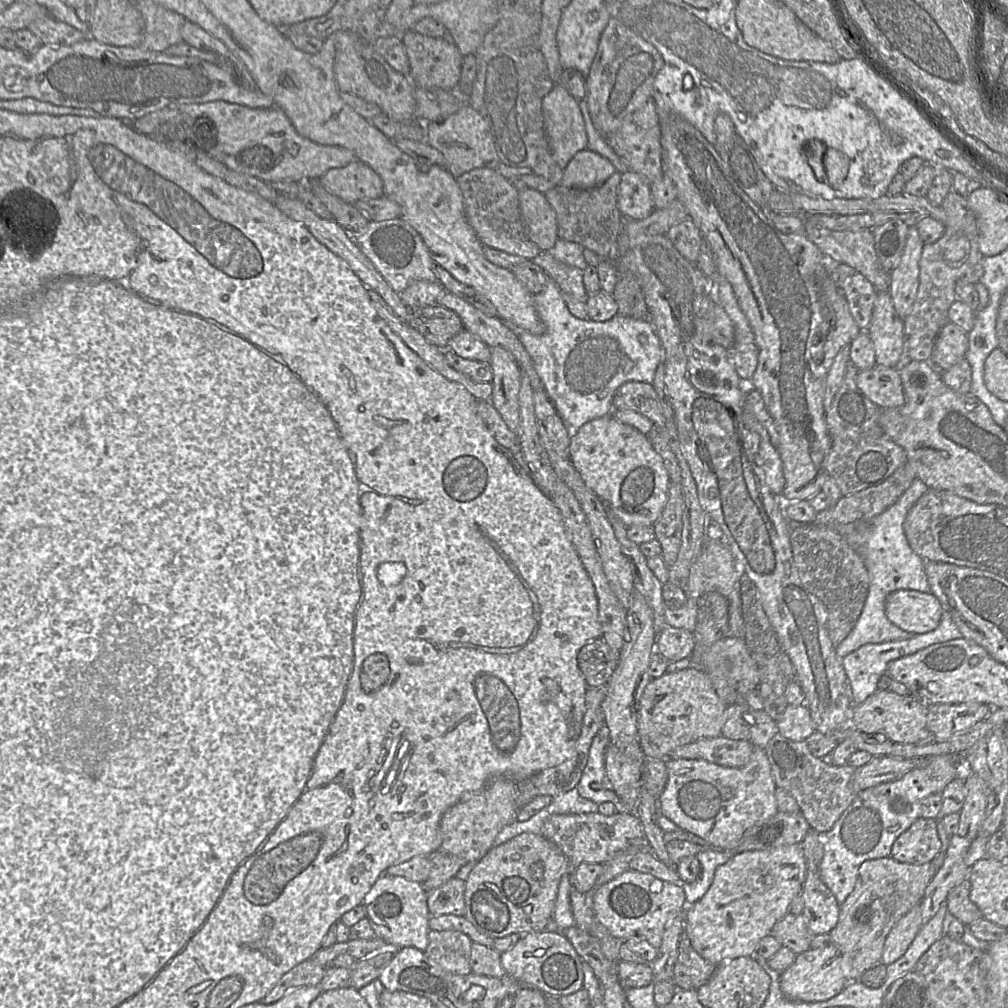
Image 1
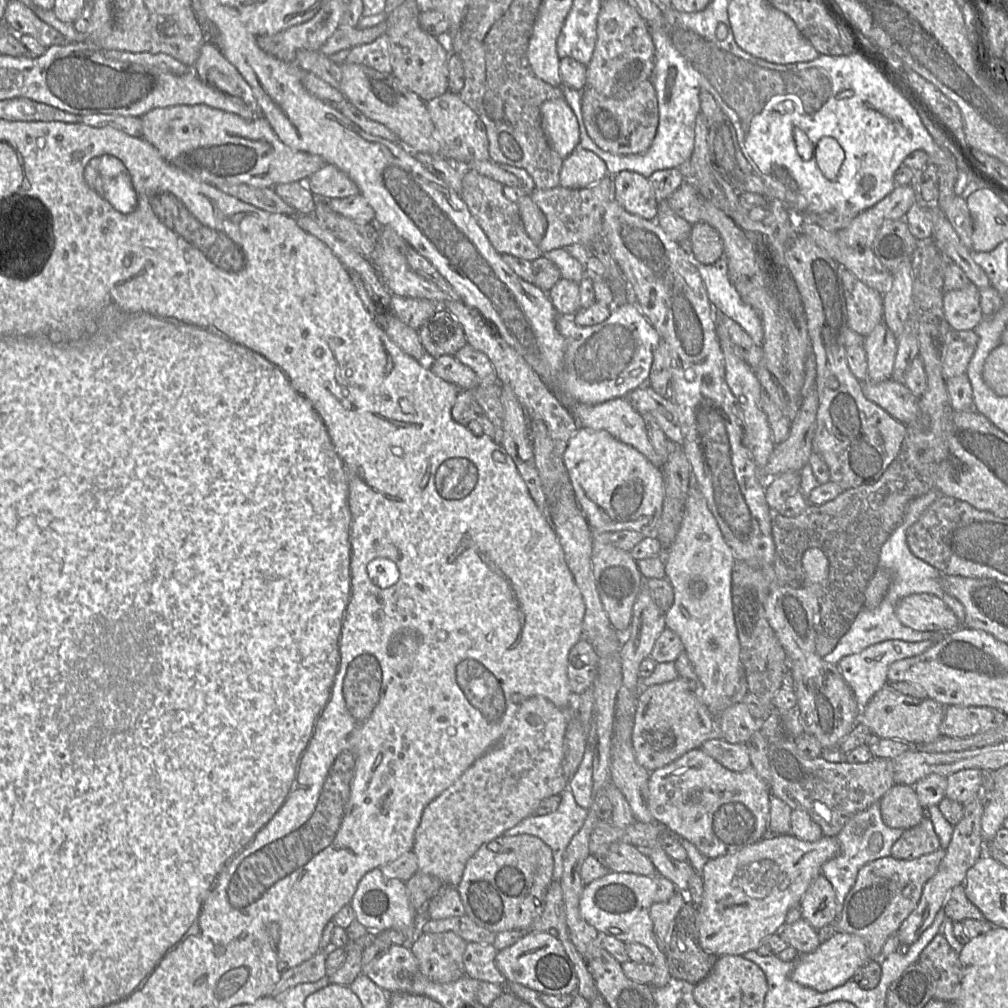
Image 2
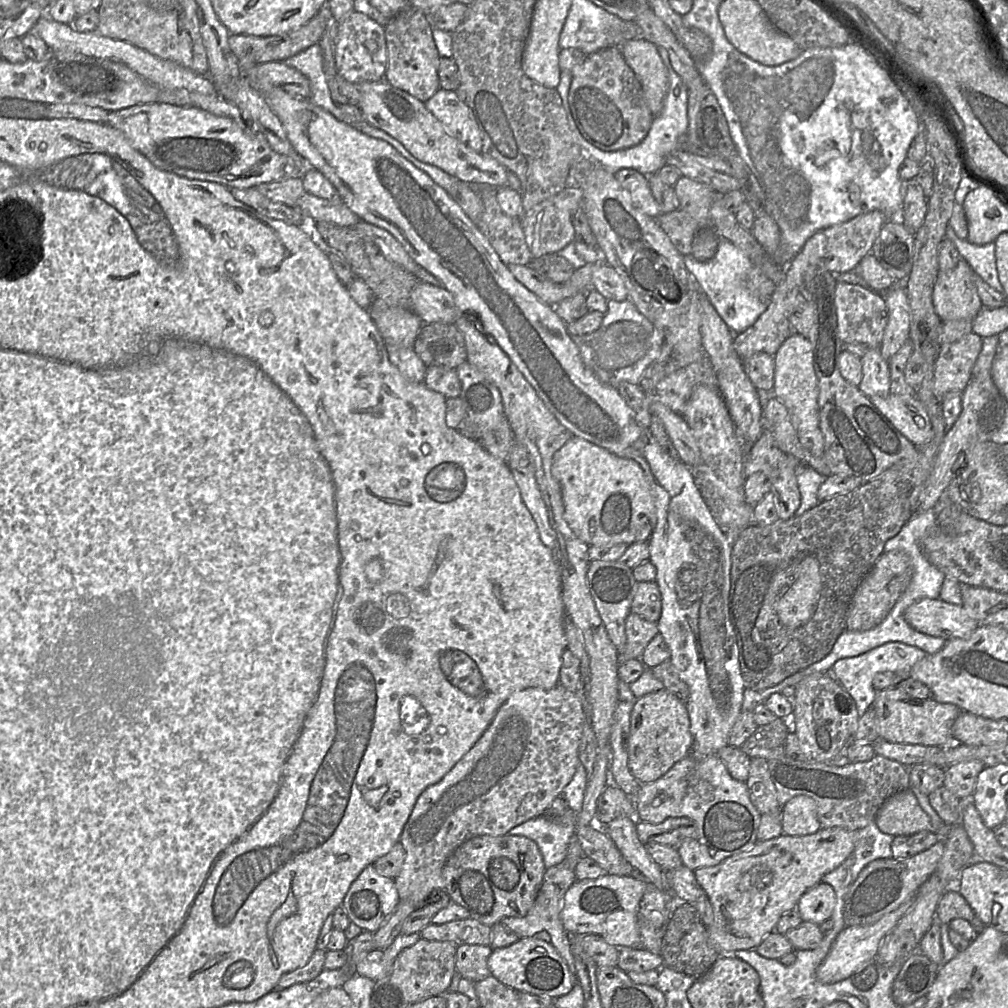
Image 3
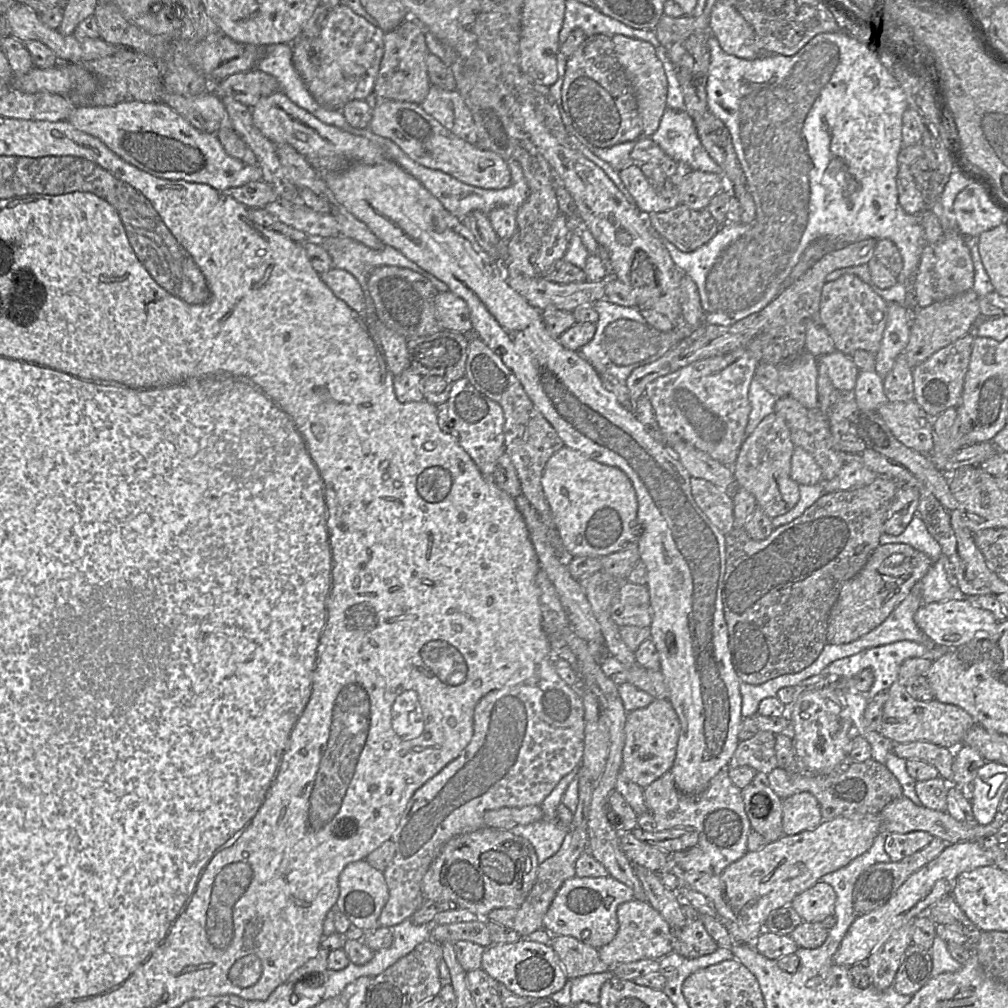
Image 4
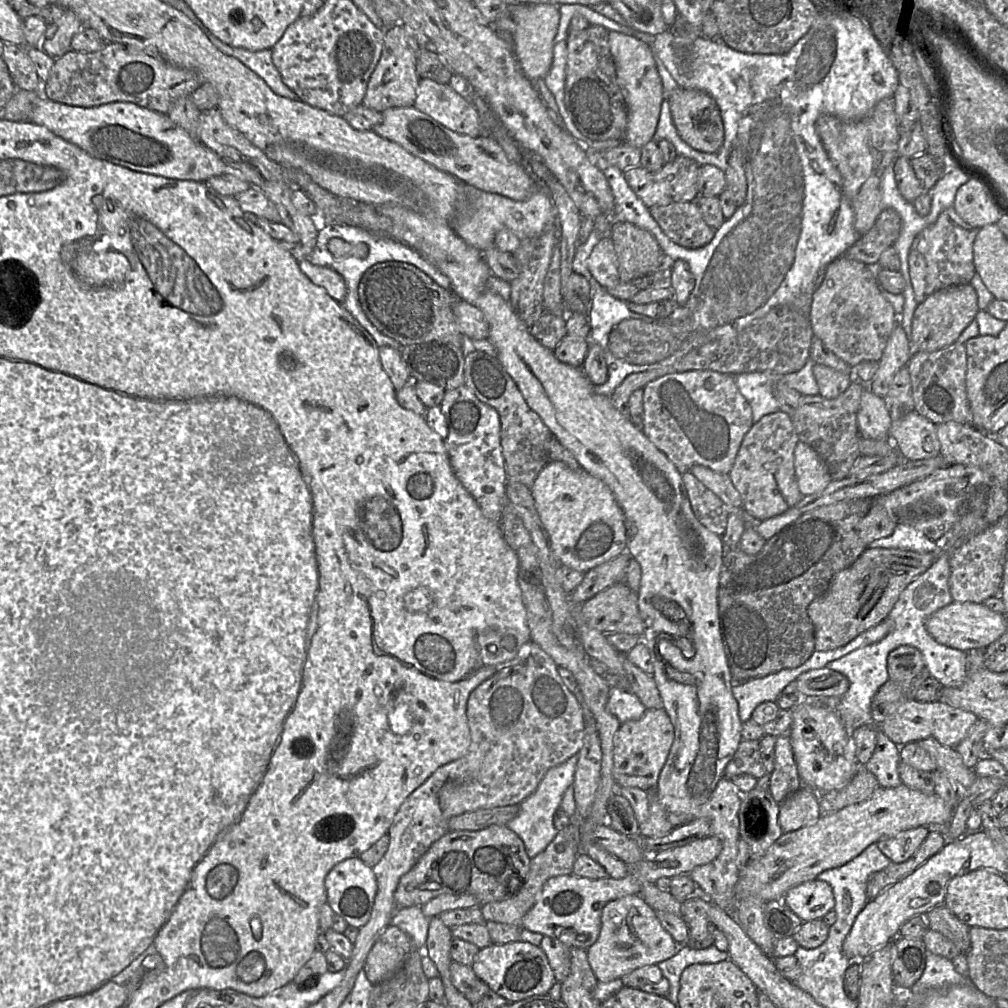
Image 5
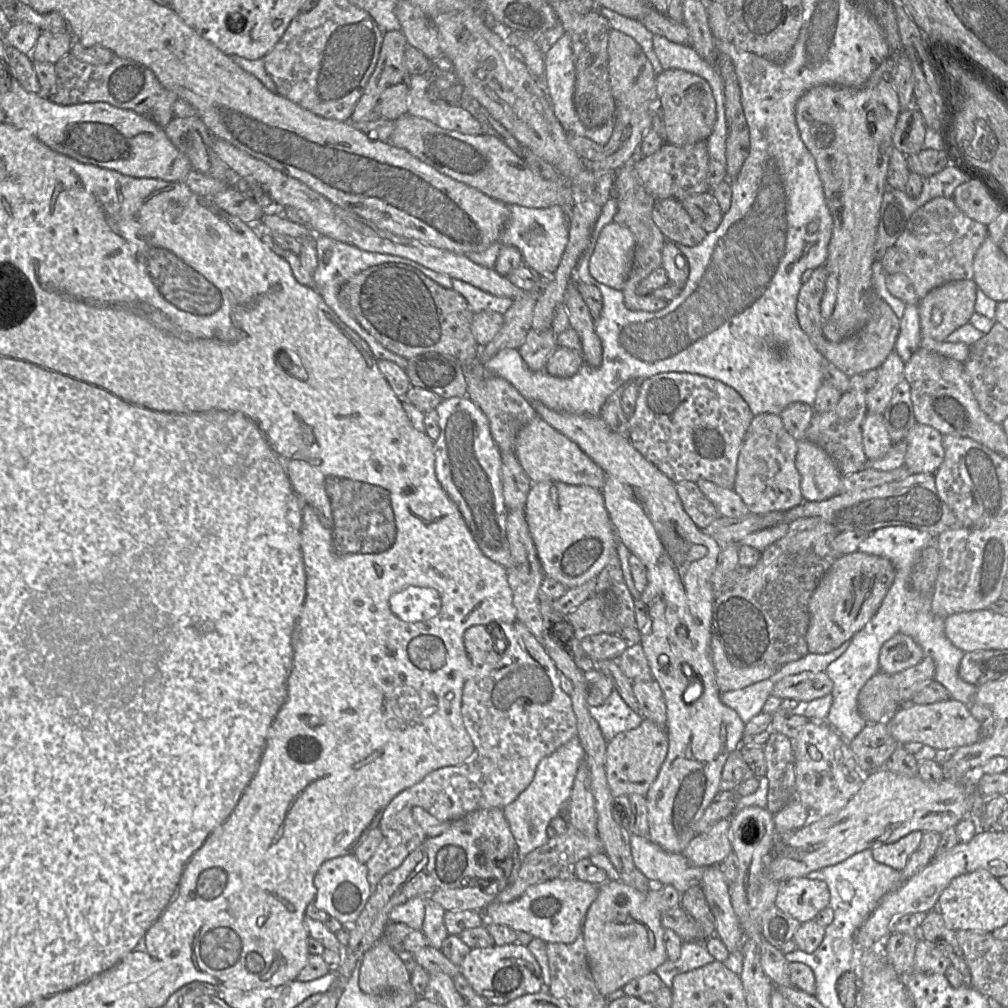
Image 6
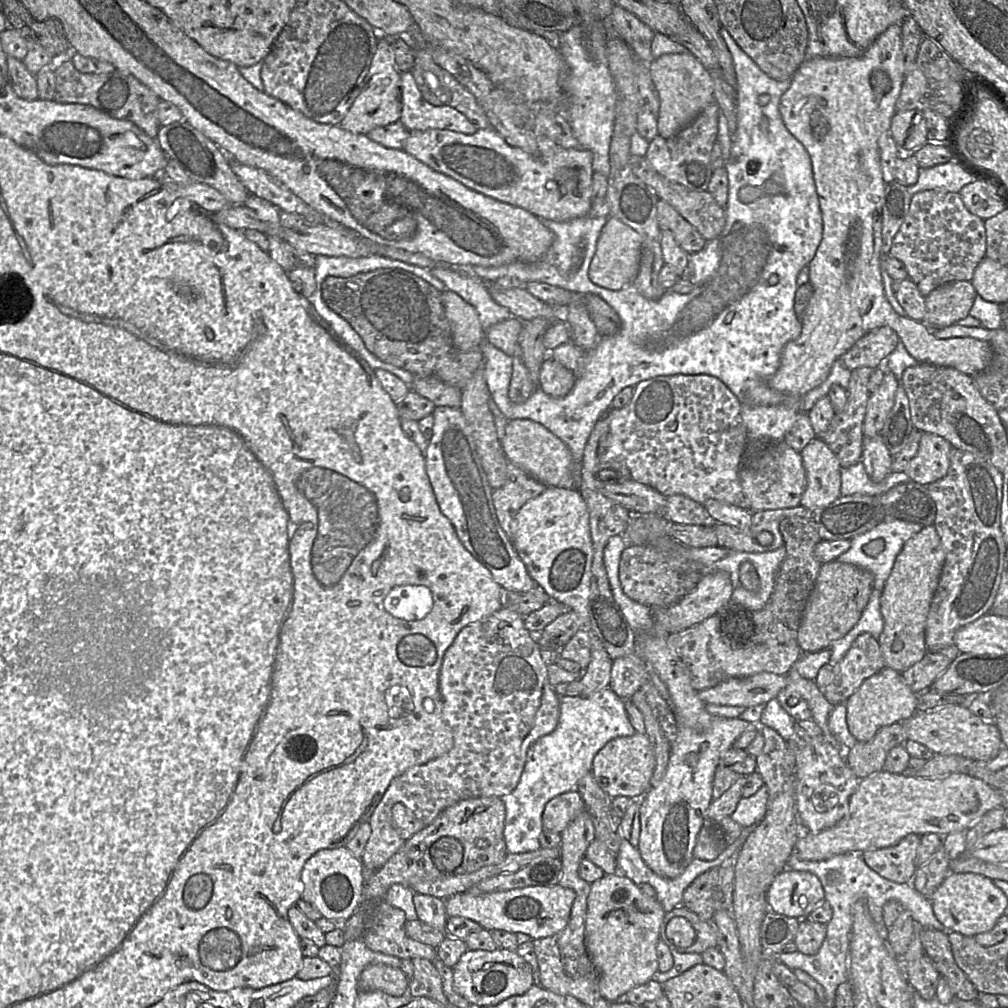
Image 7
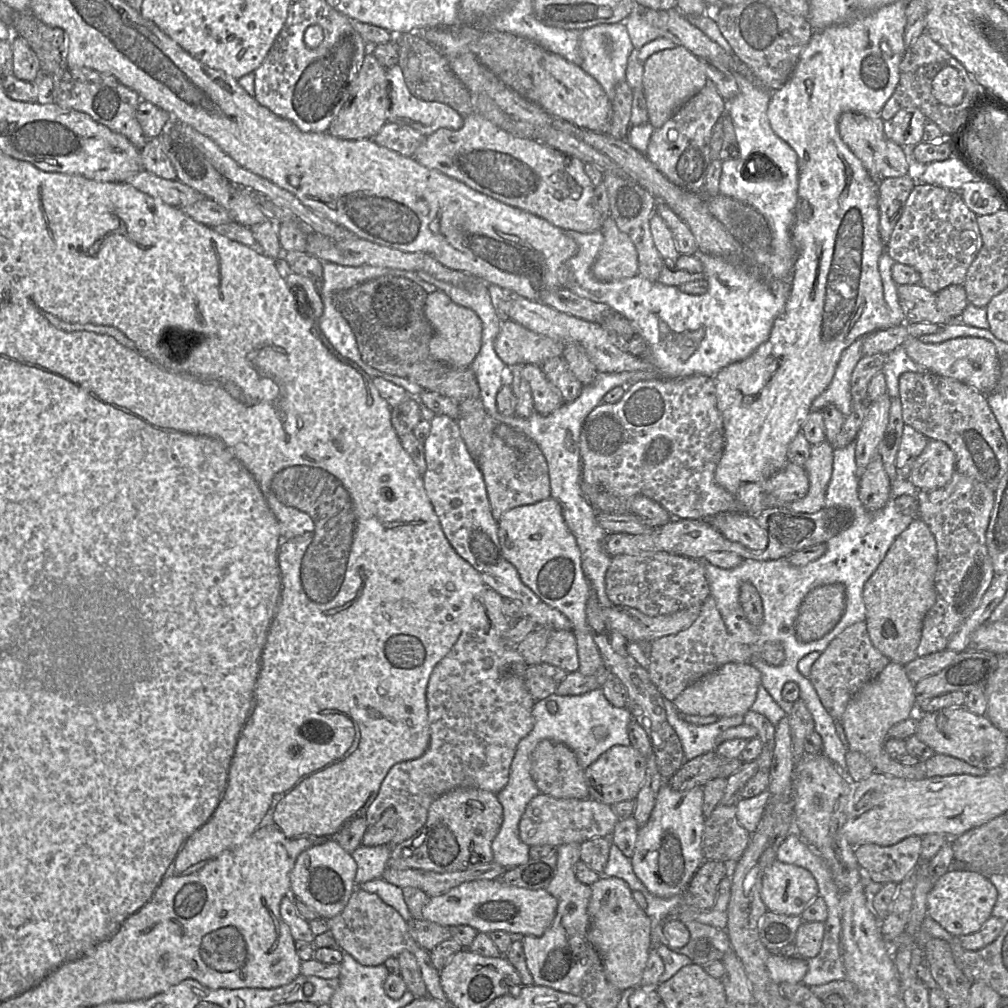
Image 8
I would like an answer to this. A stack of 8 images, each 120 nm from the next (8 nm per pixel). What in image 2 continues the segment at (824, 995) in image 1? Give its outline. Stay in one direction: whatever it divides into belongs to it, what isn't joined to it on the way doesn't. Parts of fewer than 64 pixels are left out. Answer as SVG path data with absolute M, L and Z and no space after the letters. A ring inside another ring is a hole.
M836 931L828 941L821 943L815 951L798 956L791 978L800 985L818 992L826 992L853 979L856 972L868 960L870 960L868 959L868 950L862 938L855 934Z

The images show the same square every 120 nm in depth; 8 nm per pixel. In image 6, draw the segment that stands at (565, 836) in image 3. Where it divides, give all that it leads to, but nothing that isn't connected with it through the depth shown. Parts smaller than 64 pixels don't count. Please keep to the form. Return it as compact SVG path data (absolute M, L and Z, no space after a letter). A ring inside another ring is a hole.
M575 736L542 758L530 785L513 802L502 808L521 857L549 841L546 832L547 826L565 809L579 765L584 759L584 749L578 736Z

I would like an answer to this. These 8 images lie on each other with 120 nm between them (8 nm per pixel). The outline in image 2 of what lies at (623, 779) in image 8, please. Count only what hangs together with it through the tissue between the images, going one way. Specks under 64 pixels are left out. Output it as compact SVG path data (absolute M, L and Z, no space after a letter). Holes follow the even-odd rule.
M678 676L672 681L643 687L640 690L634 710L632 746L636 761L650 773L673 762L688 751L700 748L706 740L715 736L718 736L717 719L695 694L693 683L686 678Z

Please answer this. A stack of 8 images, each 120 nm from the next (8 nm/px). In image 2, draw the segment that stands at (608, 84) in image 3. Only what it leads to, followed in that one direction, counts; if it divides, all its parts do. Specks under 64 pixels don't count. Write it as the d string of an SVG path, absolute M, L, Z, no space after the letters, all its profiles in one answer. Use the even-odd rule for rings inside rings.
M651 80L641 82L624 99L605 97L586 87L581 91L581 100L586 131L599 148L616 155L642 154L650 148L659 123L658 101Z

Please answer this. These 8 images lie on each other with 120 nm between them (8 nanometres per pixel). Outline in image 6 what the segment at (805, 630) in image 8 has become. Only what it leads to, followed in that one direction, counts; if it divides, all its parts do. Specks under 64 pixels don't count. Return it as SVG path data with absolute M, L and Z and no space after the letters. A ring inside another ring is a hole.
M860 551L839 556L809 599L809 624L805 636L808 652L826 654L851 640L877 612L895 573L892 563L883 557Z

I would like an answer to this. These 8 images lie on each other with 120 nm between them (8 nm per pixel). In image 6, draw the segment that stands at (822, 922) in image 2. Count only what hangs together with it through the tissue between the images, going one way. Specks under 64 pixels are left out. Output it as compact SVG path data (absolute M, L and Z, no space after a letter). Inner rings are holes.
M807 877L792 878L781 883L775 899L775 906L801 923L815 919L829 903L827 883Z

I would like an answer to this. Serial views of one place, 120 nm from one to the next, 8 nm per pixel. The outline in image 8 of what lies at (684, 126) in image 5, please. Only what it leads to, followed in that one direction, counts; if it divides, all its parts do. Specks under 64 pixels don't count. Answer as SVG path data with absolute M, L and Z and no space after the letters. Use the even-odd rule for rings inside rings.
M680 45L652 54L643 66L643 94L649 123L655 129L663 126L685 102L697 94L708 79L705 63Z

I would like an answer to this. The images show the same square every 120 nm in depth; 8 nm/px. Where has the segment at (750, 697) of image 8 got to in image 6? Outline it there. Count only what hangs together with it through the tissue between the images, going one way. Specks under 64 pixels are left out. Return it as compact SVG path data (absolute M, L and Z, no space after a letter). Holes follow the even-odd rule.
M803 671L798 674L785 676L778 681L771 695L780 699L811 701L828 695L833 690L833 682L824 672Z

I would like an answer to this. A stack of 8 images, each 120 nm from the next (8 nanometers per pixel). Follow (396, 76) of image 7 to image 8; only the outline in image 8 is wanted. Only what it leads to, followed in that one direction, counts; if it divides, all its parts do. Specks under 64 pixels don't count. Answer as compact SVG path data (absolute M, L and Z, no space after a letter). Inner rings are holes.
M367 53L351 88L351 96L330 124L327 132L347 140L372 139L387 123L390 109L389 82L384 68L372 53Z

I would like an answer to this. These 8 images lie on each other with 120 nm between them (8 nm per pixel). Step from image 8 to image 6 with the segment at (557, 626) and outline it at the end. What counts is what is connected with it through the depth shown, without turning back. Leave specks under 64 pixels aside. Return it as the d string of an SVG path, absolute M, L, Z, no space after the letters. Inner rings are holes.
M468 396L442 399L436 411L440 427L440 435L434 442L436 478L449 498L458 507L481 552L508 570L513 565L513 560L506 535L508 509L505 506L502 493L501 453L491 435L489 421L483 411Z

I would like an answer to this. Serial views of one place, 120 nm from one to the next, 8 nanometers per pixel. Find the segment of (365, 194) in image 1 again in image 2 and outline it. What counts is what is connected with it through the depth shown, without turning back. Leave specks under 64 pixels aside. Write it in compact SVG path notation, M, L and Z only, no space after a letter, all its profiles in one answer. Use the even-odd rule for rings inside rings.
M325 164L306 181L307 188L318 198L330 200L359 195L357 185L336 166Z

